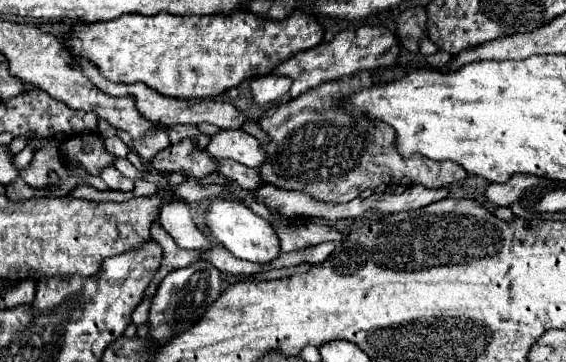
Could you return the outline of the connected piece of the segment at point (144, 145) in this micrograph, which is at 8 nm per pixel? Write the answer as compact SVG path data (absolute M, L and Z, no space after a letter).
M157 129L153 133L143 135L137 141L131 141L131 147L137 151L137 155L141 159L153 159L153 155L157 155L161 149L165 149L169 145L171 145L171 141L169 141L165 129Z

